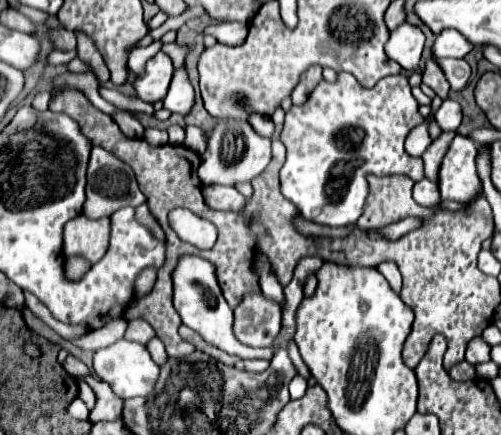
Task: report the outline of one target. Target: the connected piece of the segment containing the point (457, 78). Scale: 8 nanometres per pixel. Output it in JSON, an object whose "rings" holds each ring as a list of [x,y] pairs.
{"rings":[[[433,56],[433,60],[439,64],[439,68],[443,70],[443,74],[445,74],[445,78],[447,78],[447,82],[451,84],[451,90],[461,90],[465,84],[467,84],[467,80],[469,80],[469,76],[471,76],[471,68],[469,68],[469,64],[465,62],[465,60],[451,60],[451,58],[435,58]]]}

